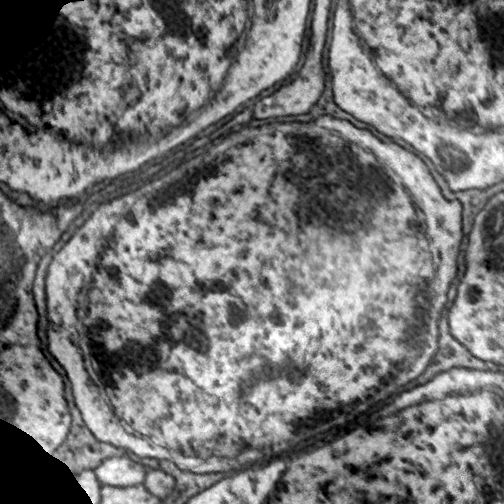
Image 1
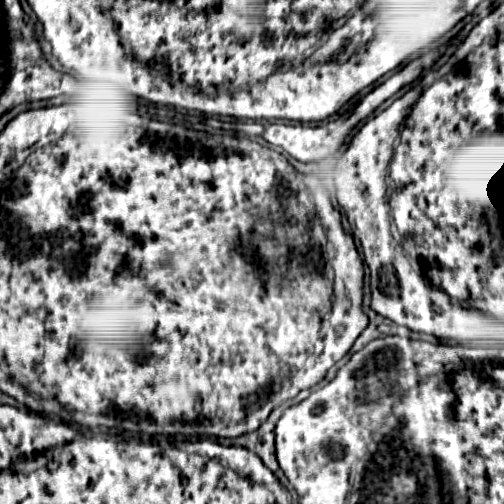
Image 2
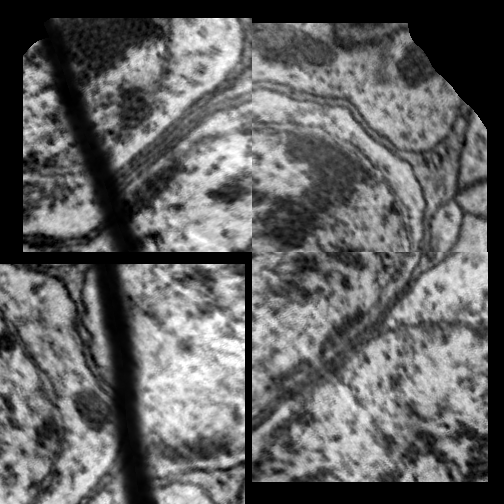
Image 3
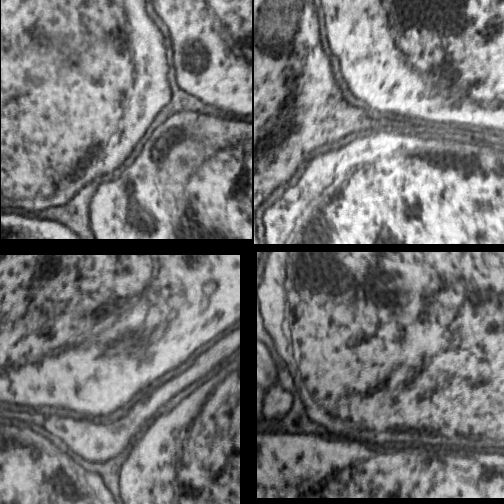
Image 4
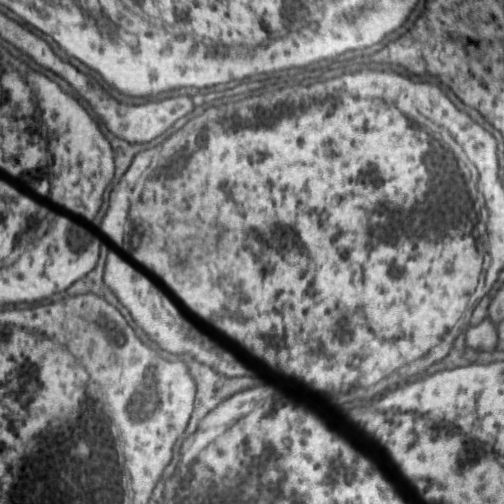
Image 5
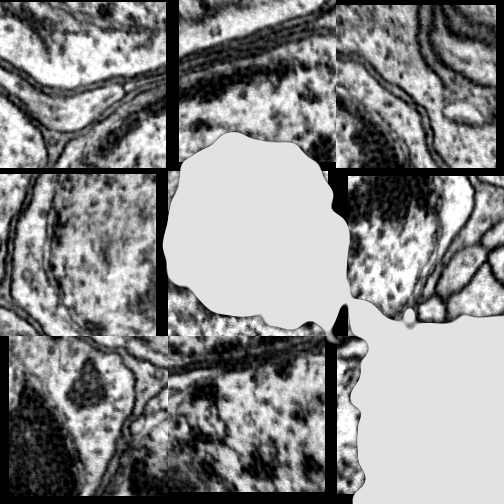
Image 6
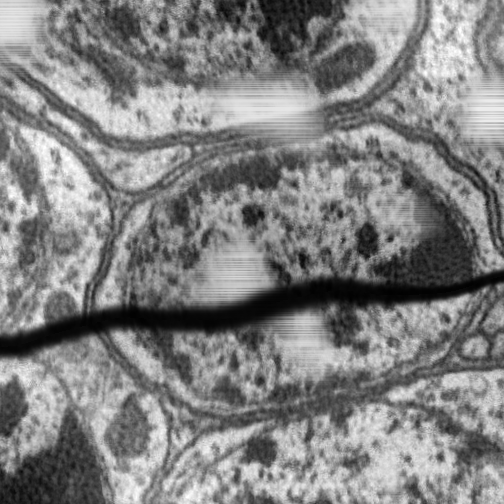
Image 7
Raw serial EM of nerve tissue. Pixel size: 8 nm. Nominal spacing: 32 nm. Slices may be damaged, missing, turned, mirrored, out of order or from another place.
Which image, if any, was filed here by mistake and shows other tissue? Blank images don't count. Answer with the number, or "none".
none

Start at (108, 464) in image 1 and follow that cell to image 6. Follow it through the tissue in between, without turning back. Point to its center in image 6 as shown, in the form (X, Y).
(463, 266)

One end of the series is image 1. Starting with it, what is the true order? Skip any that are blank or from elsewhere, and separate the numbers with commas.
1, 2, 3, 4, 5, 6, 7

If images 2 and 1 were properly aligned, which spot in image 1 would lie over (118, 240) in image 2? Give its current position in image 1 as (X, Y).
(211, 297)

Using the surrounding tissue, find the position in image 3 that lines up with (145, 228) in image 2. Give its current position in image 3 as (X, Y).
(239, 240)

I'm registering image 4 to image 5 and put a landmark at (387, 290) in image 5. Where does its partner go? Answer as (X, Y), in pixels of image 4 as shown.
(375, 349)

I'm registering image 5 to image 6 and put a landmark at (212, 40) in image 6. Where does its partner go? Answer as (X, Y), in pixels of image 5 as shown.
(270, 66)

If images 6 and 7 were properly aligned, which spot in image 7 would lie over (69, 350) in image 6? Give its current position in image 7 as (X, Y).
(113, 382)

